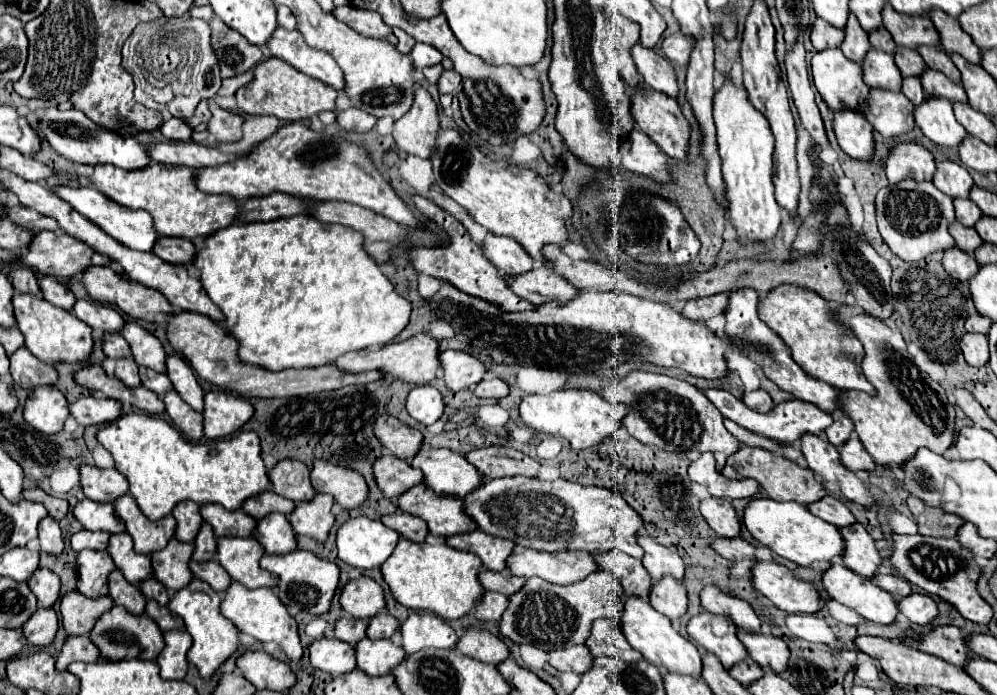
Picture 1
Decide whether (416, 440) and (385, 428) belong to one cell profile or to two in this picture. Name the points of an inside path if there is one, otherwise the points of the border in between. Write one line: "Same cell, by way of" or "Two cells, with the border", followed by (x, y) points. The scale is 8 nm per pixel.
Same cell, by way of (398, 437)

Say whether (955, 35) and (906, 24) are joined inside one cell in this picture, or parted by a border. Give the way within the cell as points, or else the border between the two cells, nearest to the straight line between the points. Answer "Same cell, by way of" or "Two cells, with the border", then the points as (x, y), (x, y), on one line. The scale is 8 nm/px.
Two cells, with the border (927, 15), (932, 20), (932, 23), (934, 24), (936, 31), (938, 32), (941, 48)

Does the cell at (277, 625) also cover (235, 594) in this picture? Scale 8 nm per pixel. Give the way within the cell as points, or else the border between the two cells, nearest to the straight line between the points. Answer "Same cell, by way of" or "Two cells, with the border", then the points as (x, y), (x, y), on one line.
Same cell, by way of (250, 618)

